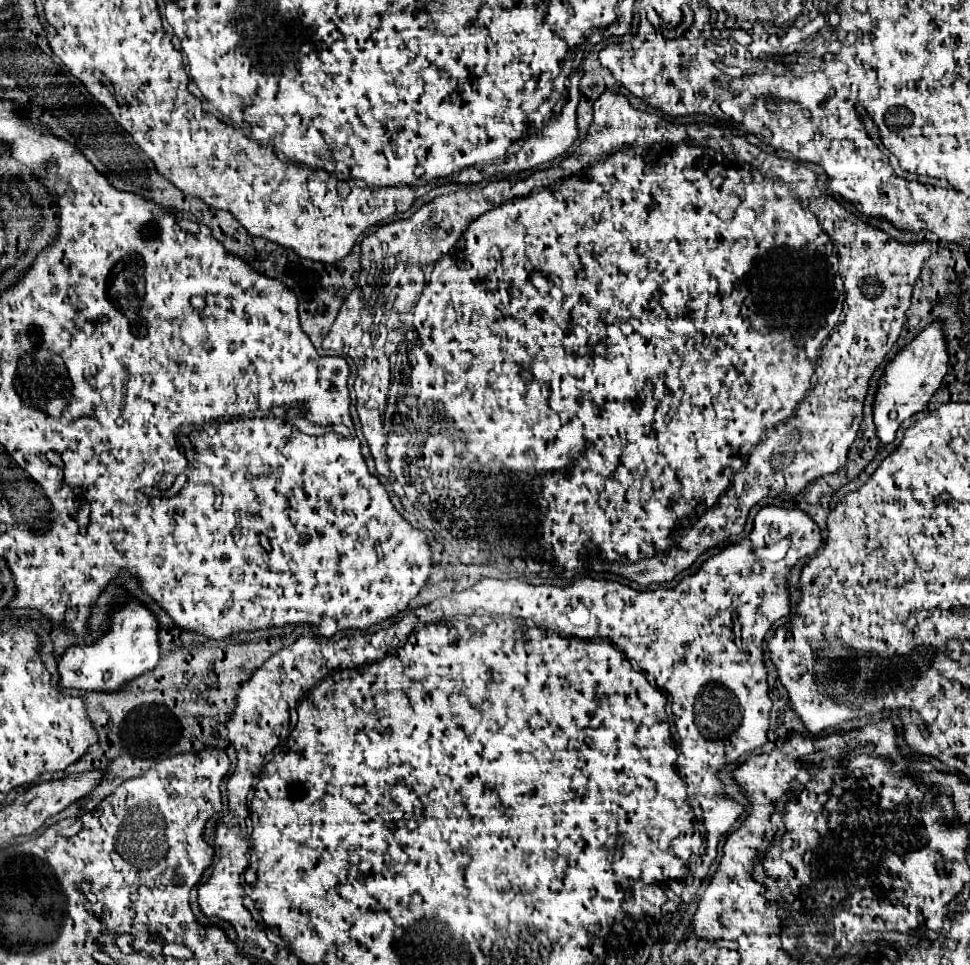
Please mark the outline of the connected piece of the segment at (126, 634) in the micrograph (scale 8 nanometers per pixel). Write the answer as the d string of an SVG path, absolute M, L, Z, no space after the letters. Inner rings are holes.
M129 599L127 605L113 613L113 621L103 639L91 645L73 645L59 661L59 685L83 691L115 693L153 669L159 661L159 625L153 613L141 603Z

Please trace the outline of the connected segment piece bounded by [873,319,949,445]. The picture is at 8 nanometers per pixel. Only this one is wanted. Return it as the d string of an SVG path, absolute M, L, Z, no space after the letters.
M935 319L929 323L895 359L887 363L883 377L879 379L879 389L875 393L873 405L873 421L877 425L877 437L883 445L895 439L899 425L909 419L913 413L925 409L929 399L939 389L949 365L947 353L947 337L945 337L945 323L943 319Z

